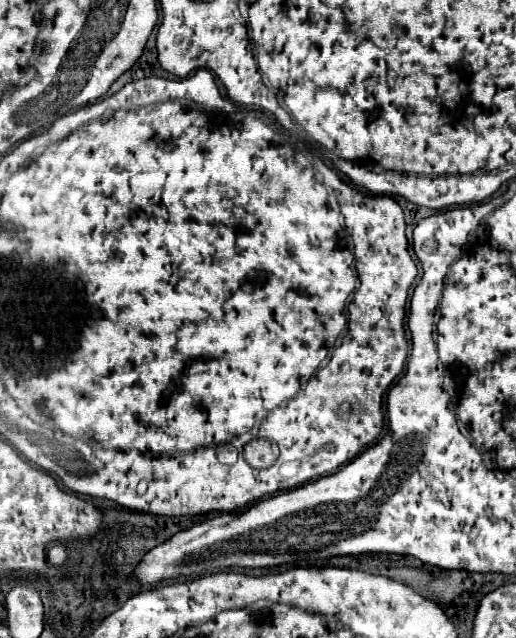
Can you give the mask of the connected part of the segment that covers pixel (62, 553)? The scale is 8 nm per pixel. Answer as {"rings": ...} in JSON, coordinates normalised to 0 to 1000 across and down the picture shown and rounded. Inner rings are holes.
{"rings":[[[105,854],[93,861],[93,879],[105,886],[105,889],[116,889],[128,882],[128,873],[132,873],[132,861],[128,854]]]}

